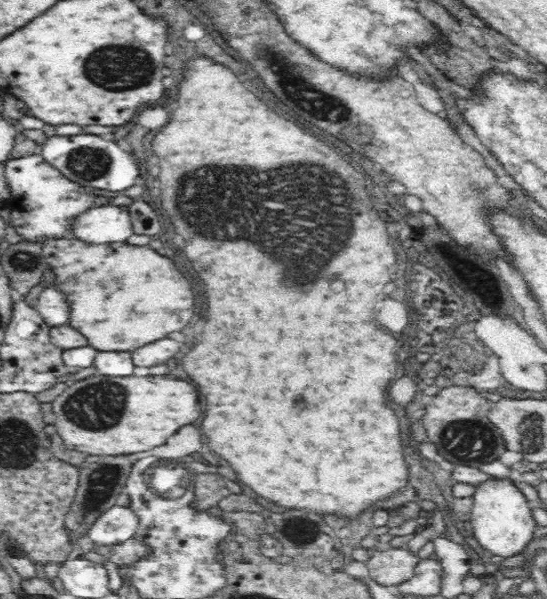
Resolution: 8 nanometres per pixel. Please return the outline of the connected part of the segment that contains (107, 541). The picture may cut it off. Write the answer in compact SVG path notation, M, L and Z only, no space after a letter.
M115 505L94 520L88 535L95 545L112 546L134 537L140 523L129 507Z

